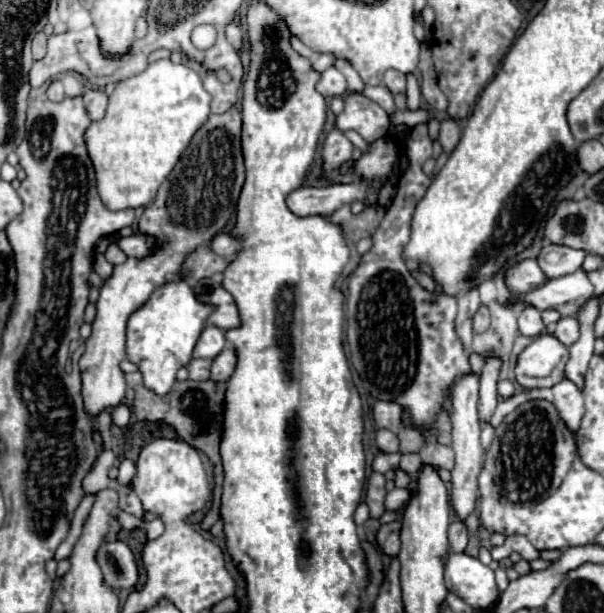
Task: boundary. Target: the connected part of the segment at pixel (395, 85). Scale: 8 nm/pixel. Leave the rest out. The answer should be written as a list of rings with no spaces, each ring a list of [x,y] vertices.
[[[389,69],[389,71],[385,73],[383,83],[389,87],[391,93],[405,93],[405,75],[399,73],[399,71]]]

